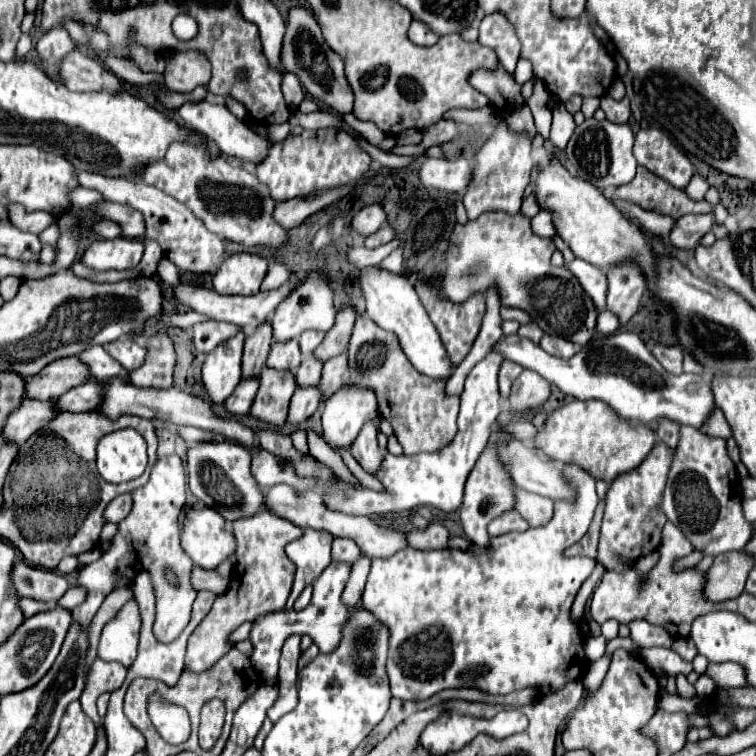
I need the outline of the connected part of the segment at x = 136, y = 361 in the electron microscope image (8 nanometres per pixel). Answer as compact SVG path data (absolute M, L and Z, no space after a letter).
M118 339L118 341L112 341L112 343L106 343L104 345L106 353L112 355L124 369L132 371L136 367L140 367L144 363L144 353L146 349L140 347L138 343L130 341L130 339Z

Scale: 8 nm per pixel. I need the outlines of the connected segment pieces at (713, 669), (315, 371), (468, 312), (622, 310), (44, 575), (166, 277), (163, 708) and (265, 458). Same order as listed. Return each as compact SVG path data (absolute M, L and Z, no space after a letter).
M710 663L706 675L714 679L718 687L746 687L746 671L738 663Z
M314 355L304 357L302 365L298 367L298 371L294 373L296 377L296 387L304 389L304 387L314 387L320 381L320 373L322 373L322 361L318 361Z
M422 281L416 285L416 291L418 291L418 297L422 301L422 305L426 307L428 315L432 317L432 323L436 327L436 331L440 333L440 339L448 351L448 357L452 359L454 367L468 355L478 331L480 331L480 325L482 325L482 317L484 317L484 309L486 309L486 299L482 295L474 295L470 297L468 301L460 303L460 305L452 305L452 301L442 301L438 299L438 287L432 287L428 281Z
M624 263L608 269L608 309L618 317L620 327L640 309L644 289L646 281L636 265Z
M22 559L14 561L12 585L16 585L16 593L20 593L20 597L30 597L50 605L54 605L68 589L68 583L60 573L30 567Z
M162 257L160 265L158 265L158 277L160 277L166 285L174 287L174 285L180 283L182 273L180 273L180 269L176 269L176 265L172 265L172 261L168 261L168 257Z
M156 703L152 707L152 721L162 739L172 745L180 745L190 737L190 717L182 707Z
M258 449L252 453L252 475L256 477L256 481L262 487L272 487L278 483L288 483L292 485L296 491L306 491L306 489L314 489L316 481L314 479L300 479L296 477L292 465L284 465L280 459L276 459L274 455L270 455L264 449Z

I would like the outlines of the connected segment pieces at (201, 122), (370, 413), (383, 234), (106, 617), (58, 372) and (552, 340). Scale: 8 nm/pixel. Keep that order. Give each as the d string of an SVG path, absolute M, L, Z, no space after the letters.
M212 101L186 103L178 109L178 115L184 119L184 123L190 129L202 133L208 141L212 141L224 157L232 157L232 159L238 159L238 161L244 161L244 163L260 165L260 161L264 159L264 153L268 153L268 139L254 133L244 121L236 119L224 103L212 103Z
M342 387L322 407L322 437L332 449L350 449L364 421L378 417L376 397L368 389Z
M384 223L374 235L370 235L370 237L364 239L364 247L368 247L368 249L380 247L380 245L386 245L388 241L392 241L394 237L396 237L396 231L388 223Z
M130 587L116 589L116 591L112 591L112 593L106 597L106 601L102 603L102 607L100 607L98 613L94 615L94 619L92 619L92 623L90 623L90 629L88 629L88 643L90 643L90 647L88 647L88 655L86 655L86 671L90 669L92 661L98 657L98 655L96 655L96 649L98 649L98 639L100 639L102 627L104 627L110 619L114 619L116 613L122 609L122 605L128 603L130 599L134 599L134 593L132 593Z
M64 357L52 361L38 375L24 379L24 397L48 401L52 397L60 397L68 389L86 383L90 379L90 371L80 363L78 357Z
M544 335L538 343L546 353L554 355L554 357L560 357L560 359L568 359L572 357L576 351L574 351L574 343L562 339L562 337L554 337L554 335Z

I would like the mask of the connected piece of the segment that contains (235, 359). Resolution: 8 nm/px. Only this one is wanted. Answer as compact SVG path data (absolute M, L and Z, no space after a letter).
M240 331L236 337L224 341L212 353L208 353L202 367L202 385L212 405L224 403L240 383L242 345L244 333Z

